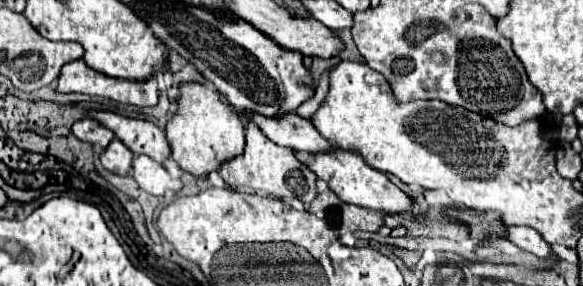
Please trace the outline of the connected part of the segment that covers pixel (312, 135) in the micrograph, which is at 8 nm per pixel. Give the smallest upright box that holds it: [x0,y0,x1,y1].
[238,111,330,153]

